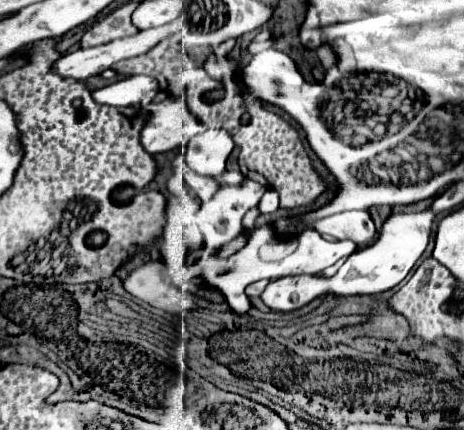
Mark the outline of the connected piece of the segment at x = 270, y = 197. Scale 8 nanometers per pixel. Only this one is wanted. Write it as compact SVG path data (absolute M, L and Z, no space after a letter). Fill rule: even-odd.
M268 190L260 202L260 214L272 214L278 210L278 194L274 190Z

